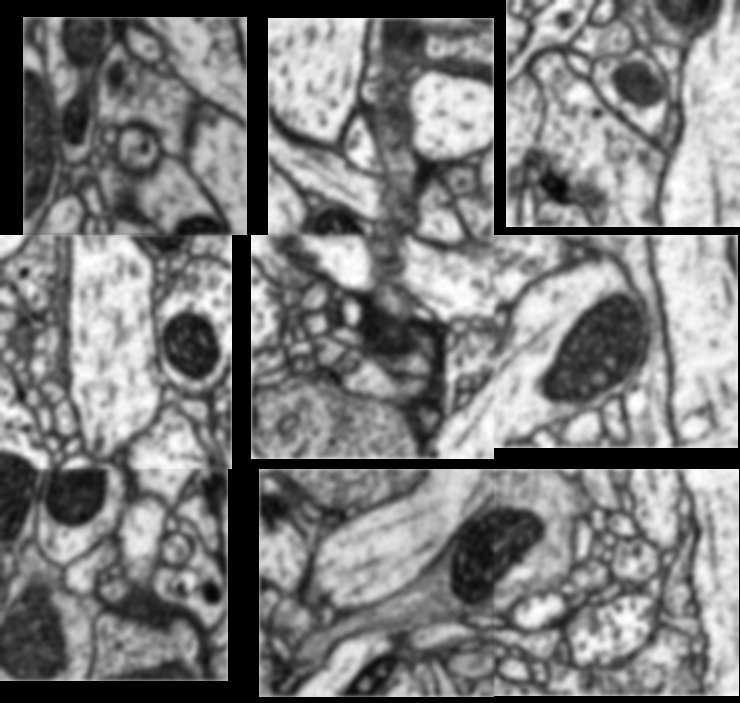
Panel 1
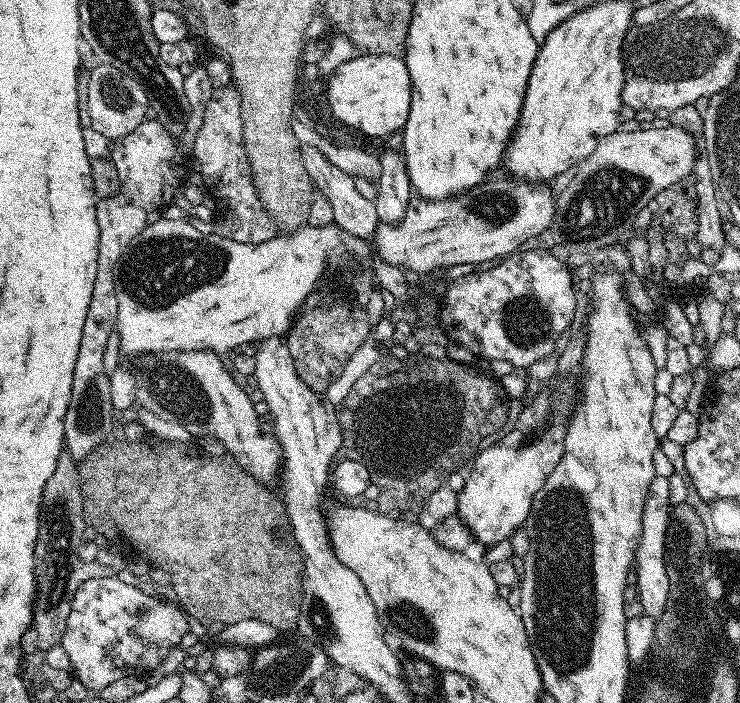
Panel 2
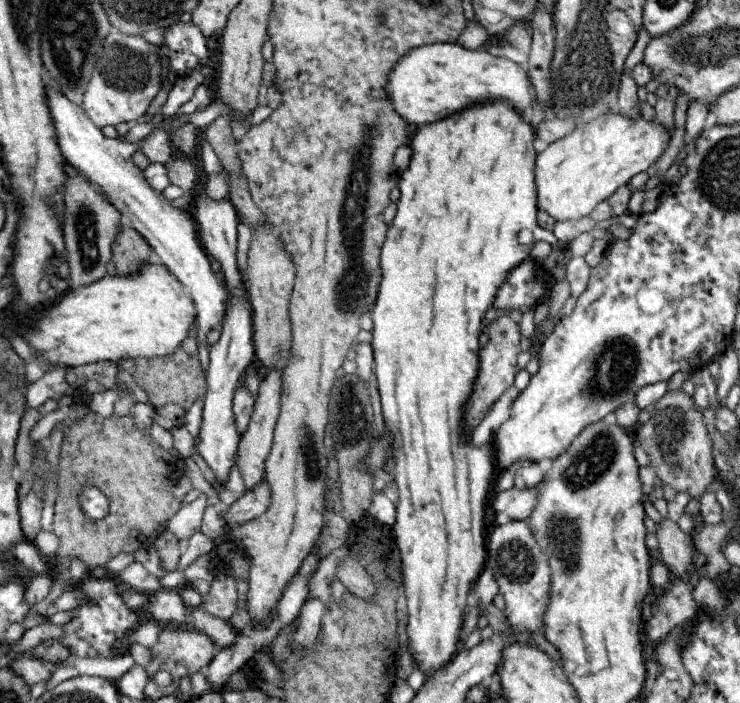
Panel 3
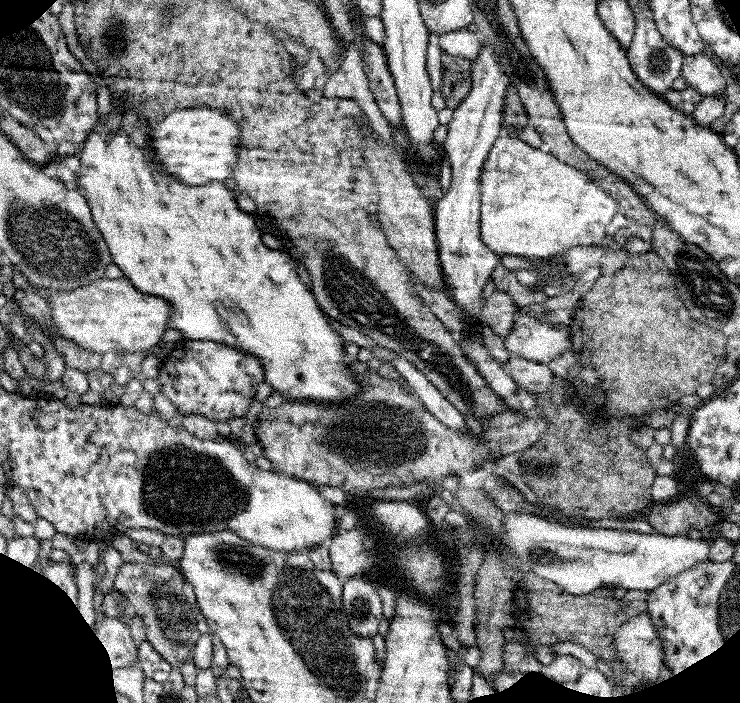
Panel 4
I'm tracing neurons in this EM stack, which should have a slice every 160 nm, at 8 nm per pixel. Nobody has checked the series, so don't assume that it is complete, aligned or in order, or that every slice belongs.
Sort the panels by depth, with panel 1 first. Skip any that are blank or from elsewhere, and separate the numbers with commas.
1, 2, 4, 3

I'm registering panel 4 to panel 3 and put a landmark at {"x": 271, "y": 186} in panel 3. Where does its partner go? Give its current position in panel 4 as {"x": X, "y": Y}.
{"x": 365, "y": 159}

